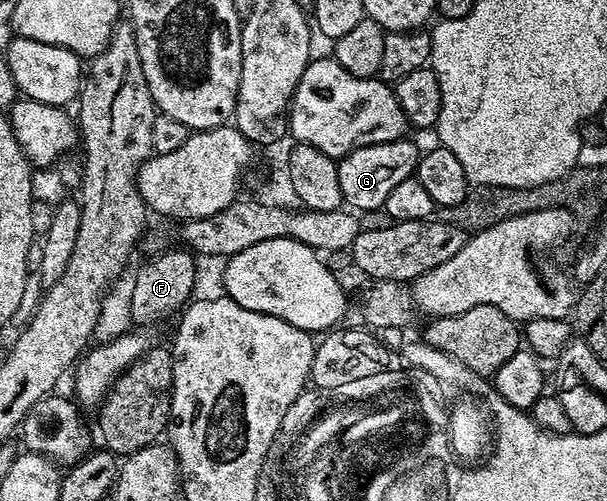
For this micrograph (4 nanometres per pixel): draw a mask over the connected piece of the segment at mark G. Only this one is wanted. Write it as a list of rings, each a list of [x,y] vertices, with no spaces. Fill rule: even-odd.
[[[410,138],[383,144],[369,144],[352,150],[347,156],[338,160],[343,201],[359,213],[374,212],[377,208],[379,211],[385,205],[388,194],[392,194],[393,188],[400,182],[404,182],[404,178],[417,173],[419,155],[420,148],[417,148]]]

